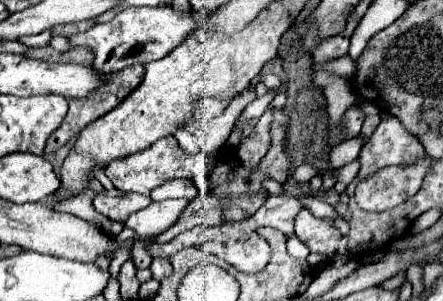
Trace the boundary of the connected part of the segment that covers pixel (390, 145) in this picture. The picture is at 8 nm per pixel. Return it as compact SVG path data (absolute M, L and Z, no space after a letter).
M394 117L380 121L372 137L364 143L360 151L360 171L354 177L354 181L348 185L350 199L354 197L354 187L366 179L368 175L376 173L382 167L388 165L402 165L402 163L412 163L424 153L422 143L418 137L409 133Z

